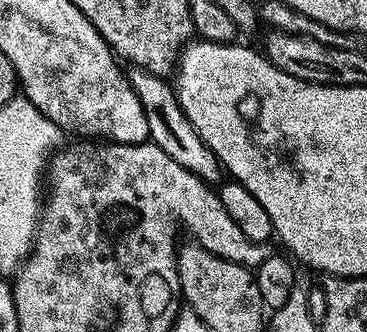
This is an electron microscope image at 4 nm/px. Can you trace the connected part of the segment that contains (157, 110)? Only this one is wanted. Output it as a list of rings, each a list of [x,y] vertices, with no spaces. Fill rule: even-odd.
[[[140,68],[130,69],[127,75],[135,90],[135,95],[142,101],[143,112],[147,114],[149,137],[153,143],[159,148],[163,148],[163,152],[167,152],[167,156],[171,156],[171,160],[175,160],[175,164],[183,164],[183,168],[187,168],[195,176],[202,178],[204,182],[220,183],[223,178],[221,161],[215,156],[215,152],[211,152],[211,148],[207,148],[207,144],[203,142],[199,132],[195,132],[191,120],[187,120],[183,108],[177,102],[174,87],[170,83],[168,86],[165,83],[168,81],[162,75],[152,74]]]

